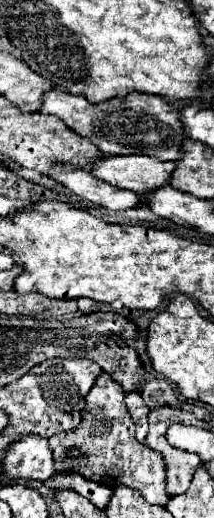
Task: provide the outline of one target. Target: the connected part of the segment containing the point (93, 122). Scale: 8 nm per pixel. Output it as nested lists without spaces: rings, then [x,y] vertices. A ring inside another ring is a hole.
[[[58,86],[50,88],[50,92],[42,98],[44,114],[54,114],[64,120],[76,134],[90,138],[94,146],[98,146],[104,154],[150,154],[162,160],[178,160],[180,144],[186,138],[182,132],[182,124],[178,120],[178,110],[156,94],[134,92],[126,98],[112,98],[110,102],[92,104],[80,94],[62,92]]]

